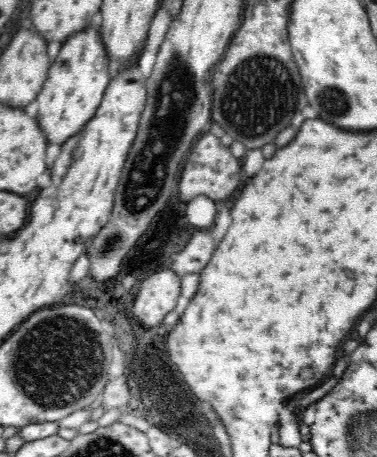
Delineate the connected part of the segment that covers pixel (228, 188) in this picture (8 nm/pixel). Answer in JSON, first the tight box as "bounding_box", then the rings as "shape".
{"bounding_box":[178,134,242,202],"shape":[[[206,134],[198,140],[198,144],[190,150],[190,154],[186,158],[178,194],[184,202],[188,202],[188,200],[192,200],[194,196],[200,196],[200,194],[206,194],[212,200],[224,200],[240,186],[240,182],[242,182],[242,178],[240,178],[238,158],[234,158],[232,152],[226,146],[222,146],[222,142],[216,136]]]}

